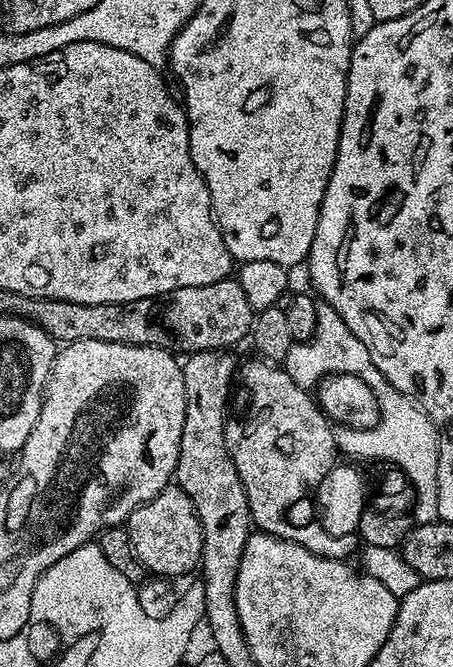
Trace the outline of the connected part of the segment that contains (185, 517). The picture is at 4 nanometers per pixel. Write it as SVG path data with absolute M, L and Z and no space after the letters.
M179 486L164 488L141 508L135 508L126 521L126 529L135 556L149 573L160 578L184 576L199 565L204 550L204 536L190 498Z

